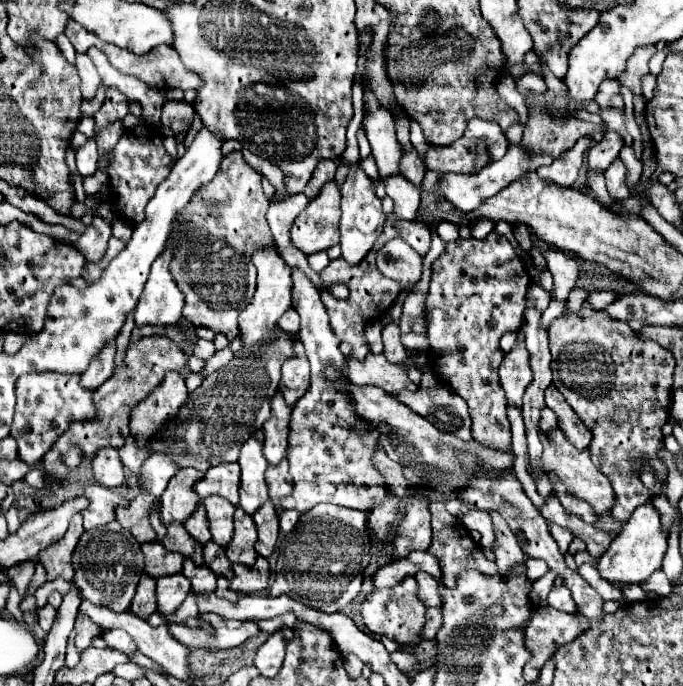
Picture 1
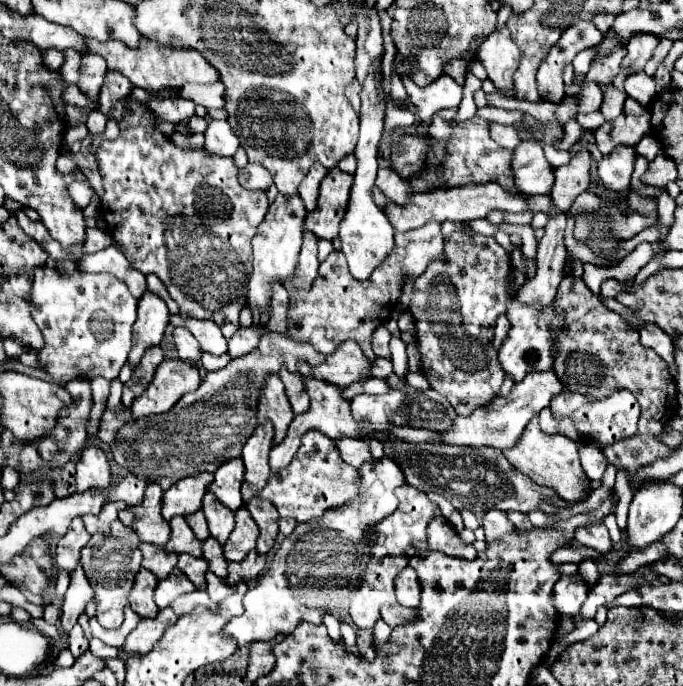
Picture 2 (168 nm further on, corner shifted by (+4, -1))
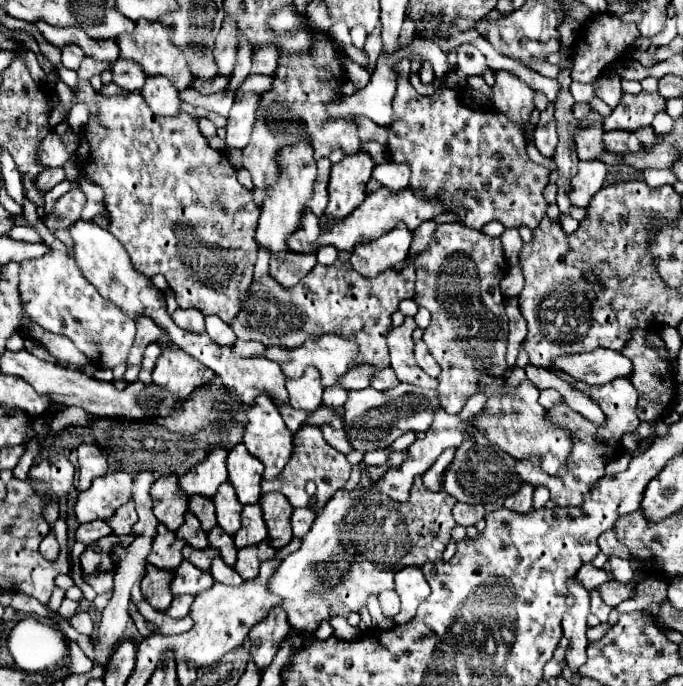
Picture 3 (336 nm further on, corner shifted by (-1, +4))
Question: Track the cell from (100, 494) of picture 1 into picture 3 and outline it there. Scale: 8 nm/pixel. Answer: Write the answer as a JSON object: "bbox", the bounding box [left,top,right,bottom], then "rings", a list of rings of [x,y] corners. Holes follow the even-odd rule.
{"bbox":[106,501,138,537],"rings":[[[128,501],[120,509],[116,509],[112,519],[108,519],[106,523],[112,527],[112,533],[120,537],[120,535],[130,535],[130,527],[136,523],[136,519],[138,515],[134,511],[134,501]]]}

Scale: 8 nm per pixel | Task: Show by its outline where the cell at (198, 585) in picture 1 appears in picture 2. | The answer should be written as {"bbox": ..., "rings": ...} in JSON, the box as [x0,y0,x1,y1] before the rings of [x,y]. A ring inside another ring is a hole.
{"bbox":[177,554,209,590],"rings":[[[179,554],[177,568],[187,574],[187,578],[195,584],[197,590],[205,590],[205,572],[209,568],[205,558],[191,558],[189,554]]]}

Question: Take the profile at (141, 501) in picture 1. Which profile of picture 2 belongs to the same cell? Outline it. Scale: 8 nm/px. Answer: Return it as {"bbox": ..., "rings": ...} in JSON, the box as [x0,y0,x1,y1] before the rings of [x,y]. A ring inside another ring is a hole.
{"bbox":[119,484,169,546],"rings":[[[149,484],[144,493],[143,504],[139,504],[135,508],[127,508],[119,514],[119,518],[125,524],[131,524],[131,528],[139,534],[139,538],[143,542],[151,542],[151,544],[159,544],[159,546],[167,544],[167,540],[169,540],[169,522],[163,520],[163,516],[161,516],[163,493],[158,484]]]}

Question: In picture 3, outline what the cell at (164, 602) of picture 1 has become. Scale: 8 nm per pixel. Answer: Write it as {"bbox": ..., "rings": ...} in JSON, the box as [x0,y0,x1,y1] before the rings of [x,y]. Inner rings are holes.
{"bbox":[170,559,214,595],"rings":[[[184,559],[180,563],[180,567],[174,571],[174,579],[170,583],[170,591],[172,591],[172,595],[182,595],[182,593],[198,595],[200,591],[208,589],[210,585],[214,585],[210,573],[204,573],[204,571],[196,569],[192,563],[188,563]]]}

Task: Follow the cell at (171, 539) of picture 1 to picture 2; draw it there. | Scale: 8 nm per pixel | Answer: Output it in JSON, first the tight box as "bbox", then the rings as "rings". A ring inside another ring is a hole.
{"bbox":[165,516,201,558],"rings":[[[175,516],[171,522],[171,538],[165,544],[167,552],[175,552],[175,554],[191,554],[195,558],[201,558],[201,540],[195,538],[195,534],[191,532],[191,528],[187,526],[183,516]]]}

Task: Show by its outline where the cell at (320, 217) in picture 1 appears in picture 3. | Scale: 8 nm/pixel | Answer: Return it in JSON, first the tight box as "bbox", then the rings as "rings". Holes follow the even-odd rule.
{"bbox":[324,153,374,221],"rings":[[[366,153],[344,157],[344,161],[332,165],[328,183],[330,201],[324,211],[328,221],[340,221],[348,217],[348,213],[352,213],[352,209],[364,201],[364,187],[372,175],[372,169],[374,163]]]}

